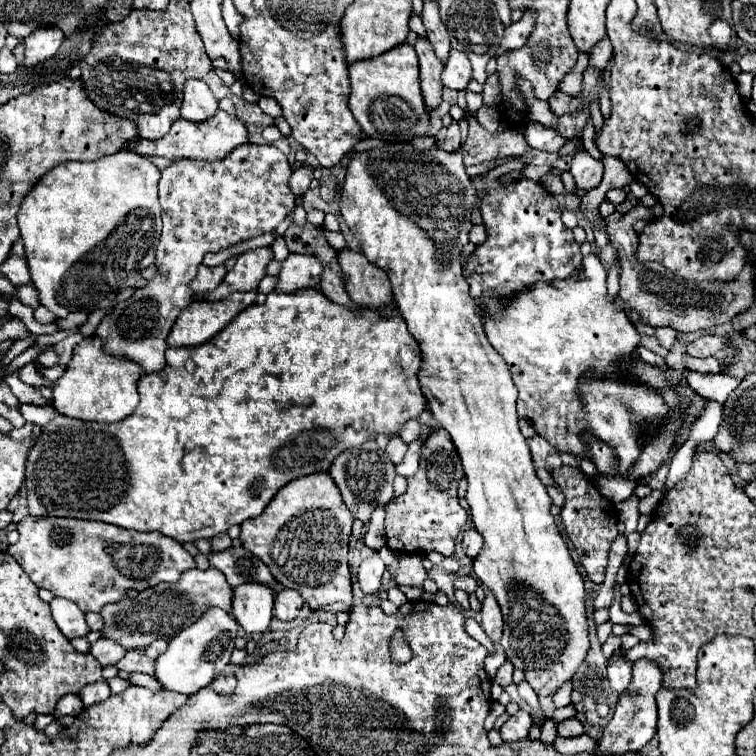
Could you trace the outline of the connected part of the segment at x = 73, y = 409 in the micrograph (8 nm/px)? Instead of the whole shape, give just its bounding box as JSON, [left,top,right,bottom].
[52,336,144,422]

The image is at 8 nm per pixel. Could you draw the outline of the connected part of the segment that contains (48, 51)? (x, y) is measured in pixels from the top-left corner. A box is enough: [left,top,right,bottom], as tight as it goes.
[24,26,64,66]

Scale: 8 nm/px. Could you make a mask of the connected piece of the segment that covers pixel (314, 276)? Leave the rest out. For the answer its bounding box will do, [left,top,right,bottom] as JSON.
[276,254,324,294]

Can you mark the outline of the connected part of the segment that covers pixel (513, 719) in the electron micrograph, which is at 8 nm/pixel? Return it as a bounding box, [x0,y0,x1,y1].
[500,710,532,742]

